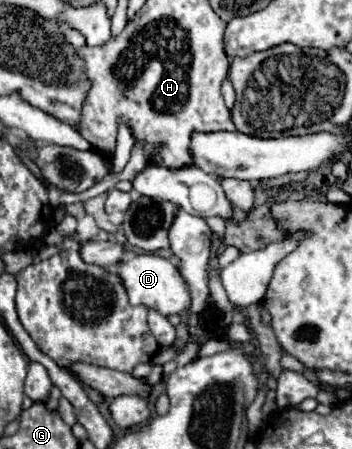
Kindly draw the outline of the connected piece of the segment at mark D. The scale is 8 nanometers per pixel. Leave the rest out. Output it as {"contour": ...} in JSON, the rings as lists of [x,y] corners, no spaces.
{"contour":[[[157,254],[127,256],[117,266],[117,272],[123,278],[123,284],[129,292],[129,302],[133,306],[143,304],[147,308],[153,308],[153,310],[161,312],[163,316],[181,314],[181,312],[189,310],[189,306],[191,306],[191,292],[187,290],[187,282],[169,258],[163,258],[163,256],[157,256]]]}

